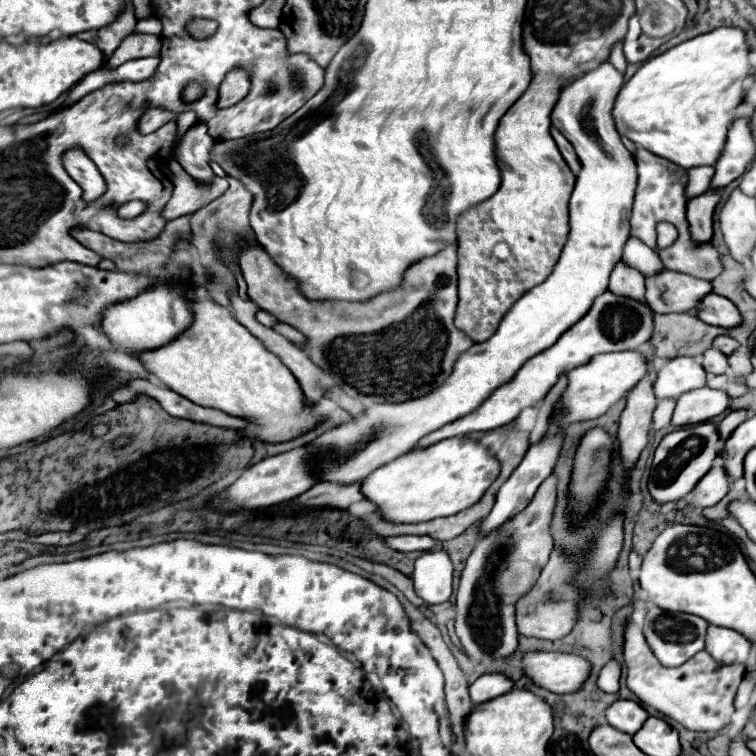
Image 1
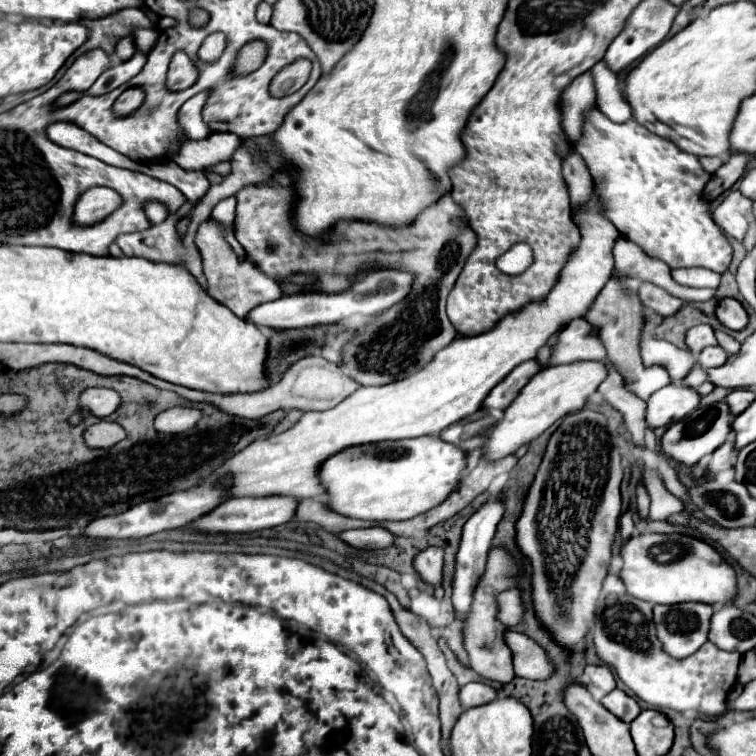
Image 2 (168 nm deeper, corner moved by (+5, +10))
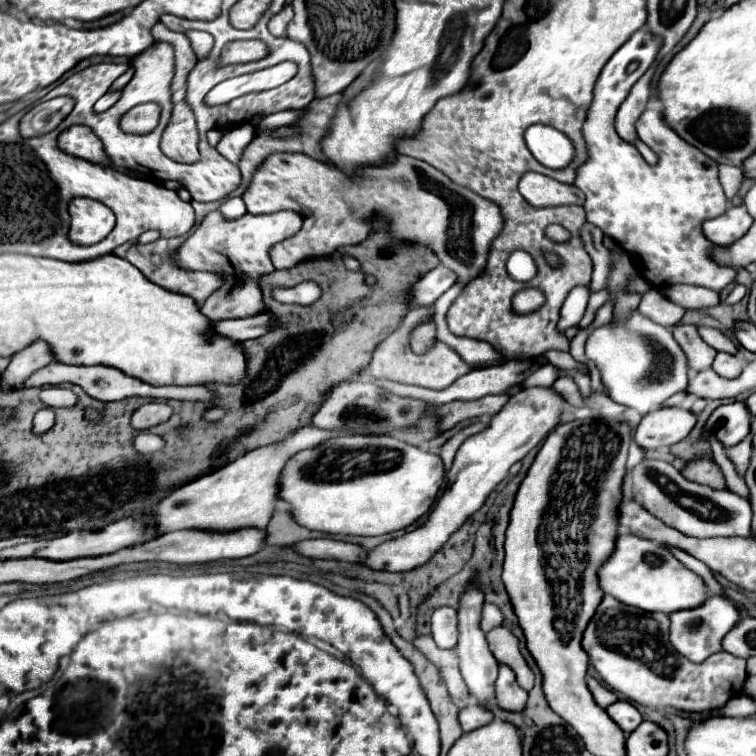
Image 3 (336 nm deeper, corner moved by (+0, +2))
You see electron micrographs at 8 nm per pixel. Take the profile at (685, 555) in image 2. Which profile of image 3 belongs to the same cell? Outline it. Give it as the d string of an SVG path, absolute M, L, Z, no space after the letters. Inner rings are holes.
M634 534L616 536L614 552L604 562L604 566L598 568L598 584L604 594L610 594L618 602L646 612L672 614L678 610L700 606L706 600L704 582L698 574L678 562L668 548L662 548Z

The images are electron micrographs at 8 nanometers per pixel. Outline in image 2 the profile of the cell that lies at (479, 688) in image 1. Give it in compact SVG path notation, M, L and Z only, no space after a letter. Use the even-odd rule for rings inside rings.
M469 682L459 692L459 700L461 700L463 708L481 706L481 704L487 704L487 702L491 702L495 698L497 698L495 688L489 686L489 684L483 684L483 682Z

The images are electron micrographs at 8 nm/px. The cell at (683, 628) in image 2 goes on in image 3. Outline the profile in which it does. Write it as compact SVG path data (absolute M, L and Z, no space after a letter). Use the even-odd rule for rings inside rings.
M712 596L702 606L692 610L678 610L670 614L670 642L690 662L704 662L708 656L722 650L722 638L742 620L740 610L726 598Z

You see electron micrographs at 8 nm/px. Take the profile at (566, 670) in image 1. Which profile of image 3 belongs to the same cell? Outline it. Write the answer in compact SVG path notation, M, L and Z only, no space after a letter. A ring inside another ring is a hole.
M498 626L498 628L490 630L490 632L486 632L486 640L488 640L490 652L494 654L494 658L500 664L510 666L514 670L514 674L516 674L516 682L524 690L530 690L532 688L532 682L534 682L534 674L532 674L532 670L528 668L526 660L520 654L516 636L508 628Z

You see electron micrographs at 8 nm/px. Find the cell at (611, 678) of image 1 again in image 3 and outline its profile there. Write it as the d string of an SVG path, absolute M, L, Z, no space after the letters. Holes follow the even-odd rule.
M588 676L588 688L590 688L590 692L592 692L592 696L594 696L594 700L598 702L600 708L606 708L606 706L610 706L610 704L614 704L618 700L618 696L612 690L604 688L596 678Z

